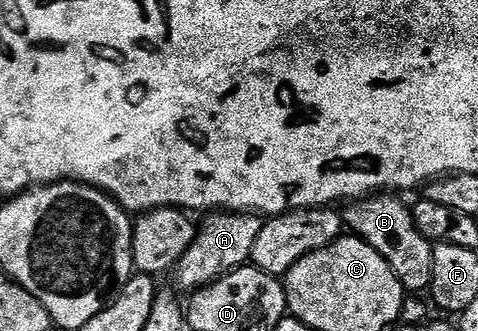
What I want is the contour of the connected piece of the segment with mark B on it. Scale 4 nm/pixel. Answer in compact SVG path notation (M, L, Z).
M373 194L367 198L361 198L347 205L343 209L345 225L361 240L365 240L394 270L398 282L404 287L405 293L424 294L432 287L432 275L434 274L434 262L432 261L431 240L427 240L422 234L418 234L418 226L414 226L412 209L406 203L403 204L396 194Z

